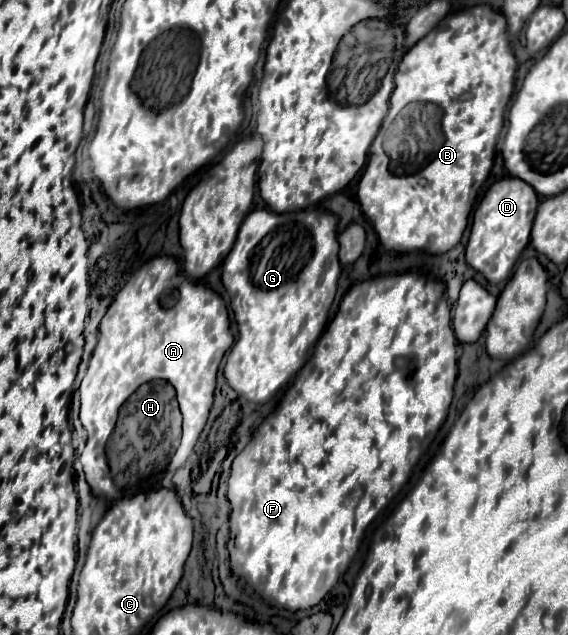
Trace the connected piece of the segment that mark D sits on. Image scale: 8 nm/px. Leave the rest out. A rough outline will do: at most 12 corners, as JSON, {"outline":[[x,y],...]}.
{"outline":[[491,184],[473,214],[467,264],[507,280],[529,242],[539,196]]}

